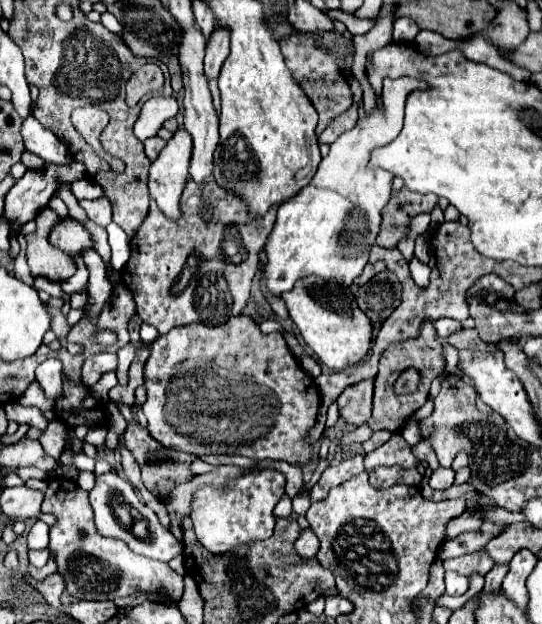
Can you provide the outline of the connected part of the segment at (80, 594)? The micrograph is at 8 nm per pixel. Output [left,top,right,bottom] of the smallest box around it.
[28,477,184,603]

